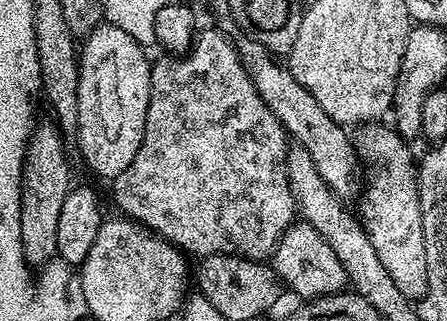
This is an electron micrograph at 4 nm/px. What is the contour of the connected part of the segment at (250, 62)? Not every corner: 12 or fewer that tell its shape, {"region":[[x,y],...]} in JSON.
{"region":[[234,38],[261,99],[340,199],[361,158],[276,54]]}

